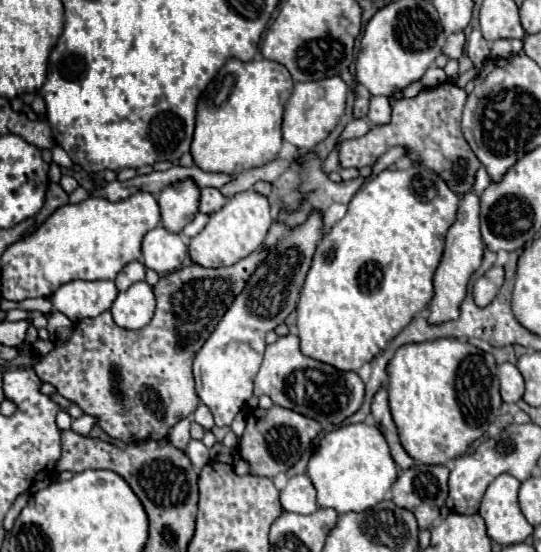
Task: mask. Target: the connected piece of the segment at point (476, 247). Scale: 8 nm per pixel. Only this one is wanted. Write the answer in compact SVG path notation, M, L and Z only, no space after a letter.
M474 193L464 195L462 201L460 201L460 207L458 207L456 223L448 229L448 235L446 235L446 249L444 249L442 261L440 261L436 273L434 273L434 295L432 295L432 301L428 303L430 313L428 313L428 319L426 319L430 325L446 323L446 321L452 321L460 315L460 305L466 297L468 281L470 281L472 273L482 263L484 243L482 243L480 225L478 225L478 211L480 211L478 197Z

